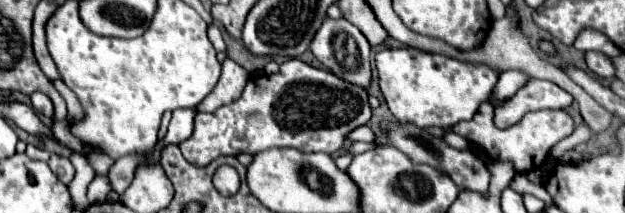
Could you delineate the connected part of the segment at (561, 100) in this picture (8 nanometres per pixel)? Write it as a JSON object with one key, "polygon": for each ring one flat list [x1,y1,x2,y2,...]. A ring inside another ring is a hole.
{"polygon":[[528,79,528,83,520,87,514,97,496,105,494,123,496,127,506,129,518,123,518,119,522,119,530,111,566,109,572,101,574,101,572,95,560,89,556,83,544,81,544,79]]}

